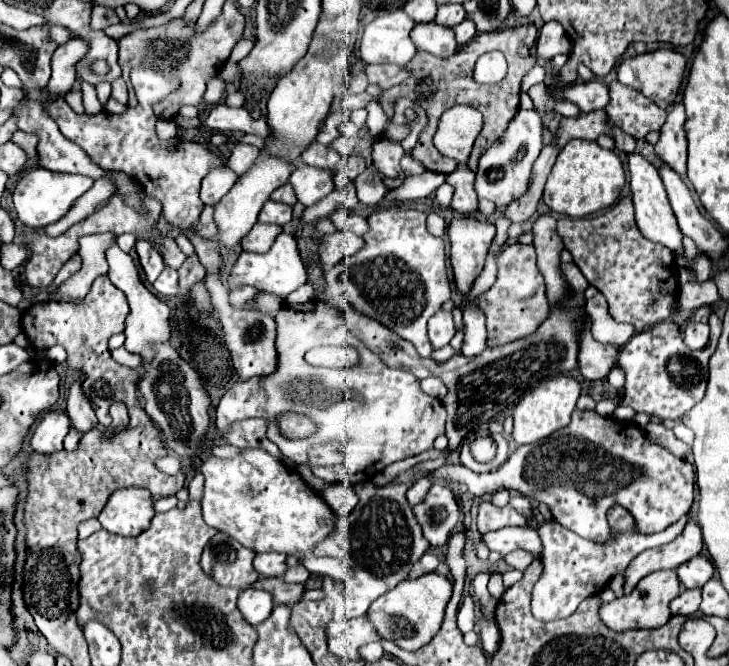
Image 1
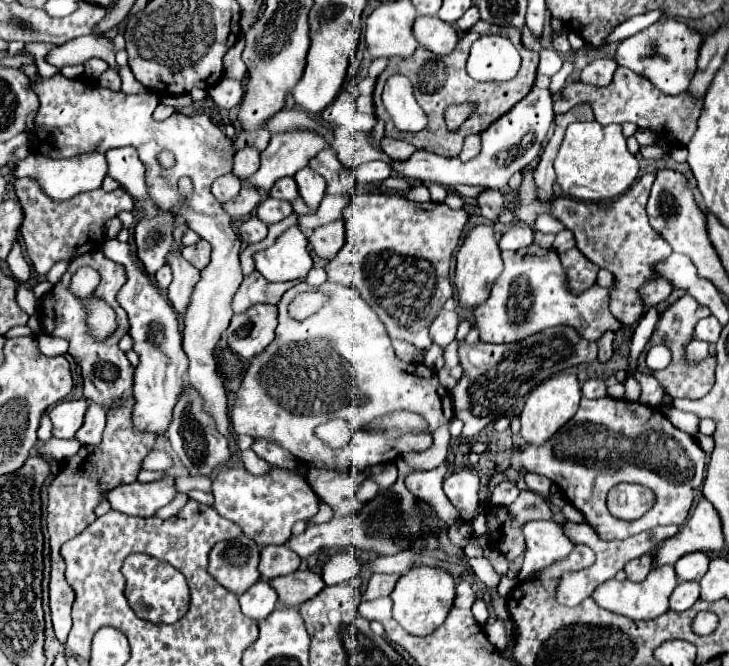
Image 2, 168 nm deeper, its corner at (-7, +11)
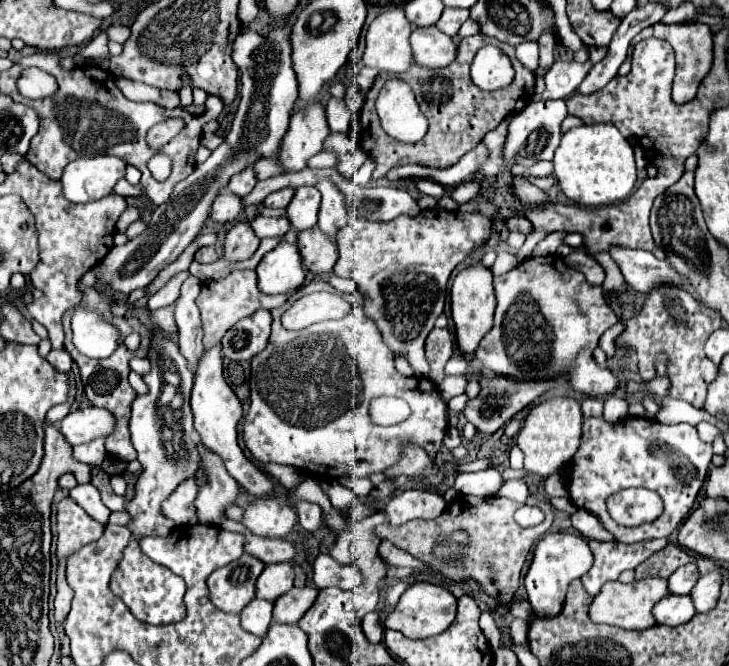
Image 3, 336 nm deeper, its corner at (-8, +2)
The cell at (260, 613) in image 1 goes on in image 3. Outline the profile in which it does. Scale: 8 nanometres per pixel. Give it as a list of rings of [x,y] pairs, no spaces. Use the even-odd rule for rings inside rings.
[[[252,599],[240,613],[240,625],[244,631],[264,637],[272,621],[272,603],[264,599]]]

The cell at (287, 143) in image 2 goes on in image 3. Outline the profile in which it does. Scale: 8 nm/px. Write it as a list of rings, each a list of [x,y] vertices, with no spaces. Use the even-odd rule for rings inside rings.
[[[312,103],[304,109],[292,113],[290,129],[282,141],[280,161],[286,171],[300,171],[306,167],[308,159],[320,153],[324,139],[330,135],[324,105]]]

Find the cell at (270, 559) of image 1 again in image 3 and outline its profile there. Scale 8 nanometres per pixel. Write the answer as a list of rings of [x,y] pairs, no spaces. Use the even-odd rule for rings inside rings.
[[[288,563],[266,565],[266,569],[256,581],[256,597],[274,603],[278,597],[282,597],[292,589],[292,581],[294,581],[294,571]]]

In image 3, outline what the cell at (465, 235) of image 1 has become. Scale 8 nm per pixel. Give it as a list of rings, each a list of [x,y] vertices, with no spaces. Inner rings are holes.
[[[474,263],[468,269],[460,271],[458,277],[454,279],[452,291],[450,291],[450,311],[452,311],[452,321],[456,327],[456,345],[460,353],[472,355],[476,351],[476,345],[480,345],[482,337],[492,329],[492,319],[494,319],[494,309],[496,309],[496,299],[494,299],[494,285],[492,285],[492,273],[488,267],[482,263]]]

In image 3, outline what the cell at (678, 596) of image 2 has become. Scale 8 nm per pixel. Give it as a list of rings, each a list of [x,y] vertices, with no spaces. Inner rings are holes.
[[[666,595],[660,603],[654,605],[652,615],[658,625],[682,625],[694,617],[694,605],[690,595]]]

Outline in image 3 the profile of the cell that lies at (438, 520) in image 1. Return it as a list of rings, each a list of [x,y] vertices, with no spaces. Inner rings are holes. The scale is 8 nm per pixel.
[[[484,469],[474,473],[460,473],[454,481],[454,489],[458,495],[494,495],[504,485],[502,475],[496,469]]]

